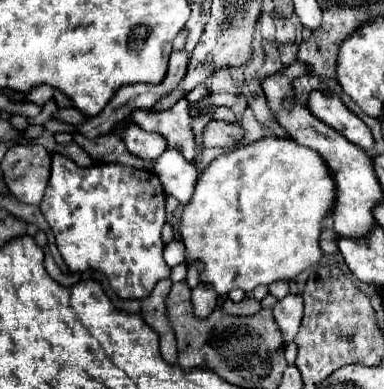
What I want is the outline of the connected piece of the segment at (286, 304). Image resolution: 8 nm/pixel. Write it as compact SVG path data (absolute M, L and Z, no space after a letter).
M288 294L284 300L280 300L274 308L274 318L278 322L278 328L282 330L282 338L284 344L290 344L294 340L294 336L298 334L300 322L302 322L302 298Z

